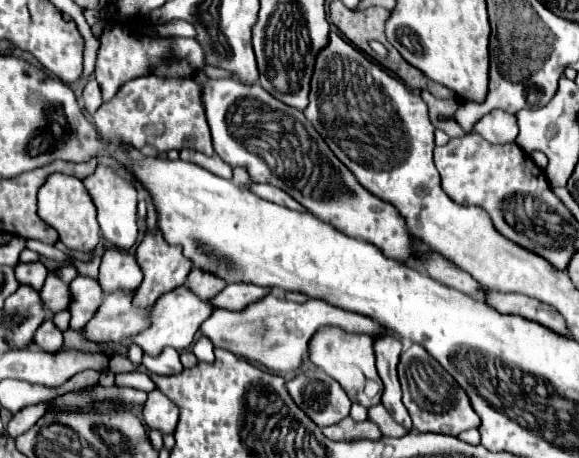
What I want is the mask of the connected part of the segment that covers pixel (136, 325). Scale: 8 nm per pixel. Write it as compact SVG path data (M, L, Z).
M117 290L105 296L101 310L83 328L85 336L93 342L115 344L127 340L145 328L149 328L151 308L139 308L133 304L137 290Z

